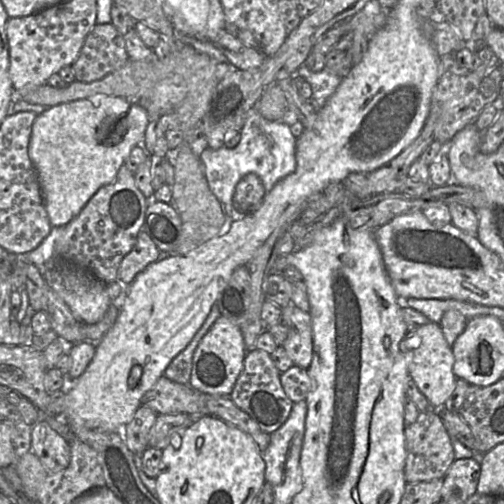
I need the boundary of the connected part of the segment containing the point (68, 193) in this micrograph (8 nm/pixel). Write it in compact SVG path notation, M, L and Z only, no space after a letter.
M107 95L48 107L36 117L29 142L29 157L38 176L52 227L65 227L101 187L115 180L132 149L142 145L149 122L147 111L137 102Z

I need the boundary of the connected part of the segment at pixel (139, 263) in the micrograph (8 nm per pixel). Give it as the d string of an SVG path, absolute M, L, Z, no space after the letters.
M142 230L132 250L122 259L118 268L118 281L124 286L130 285L135 277L150 264L162 257L151 237Z

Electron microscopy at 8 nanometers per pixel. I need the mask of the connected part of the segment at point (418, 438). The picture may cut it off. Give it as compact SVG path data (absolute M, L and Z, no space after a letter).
M420 412L417 420L404 429L406 465L404 469L407 483L417 483L442 479L454 459L454 451L449 434L438 412Z

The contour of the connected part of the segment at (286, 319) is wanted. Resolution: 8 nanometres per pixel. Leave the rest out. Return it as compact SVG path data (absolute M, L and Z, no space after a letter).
M290 303L281 309L282 323L288 328L288 336L282 347L294 365L308 369L313 357L313 331L309 312Z

